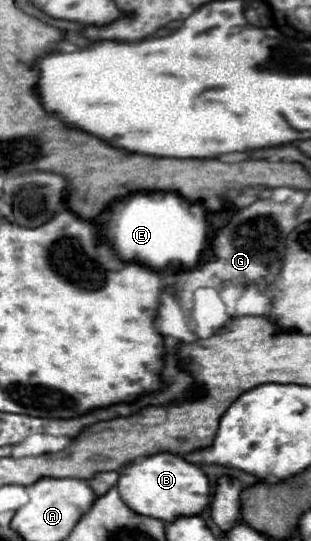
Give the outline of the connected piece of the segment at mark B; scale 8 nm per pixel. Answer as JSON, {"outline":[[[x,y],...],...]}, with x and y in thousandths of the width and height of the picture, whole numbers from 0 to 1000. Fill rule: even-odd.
{"outline":[[[505,837],[415,856],[383,882],[376,908],[389,922],[447,952],[550,967],[563,952],[646,952],[678,930],[678,900],[666,878],[621,856],[556,837]]]}

